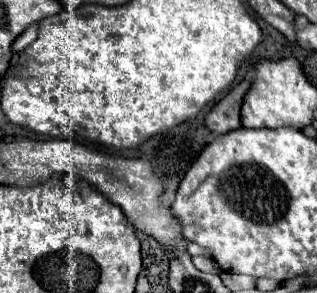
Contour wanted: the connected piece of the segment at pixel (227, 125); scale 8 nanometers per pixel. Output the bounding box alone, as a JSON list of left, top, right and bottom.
[206,80,252,134]

